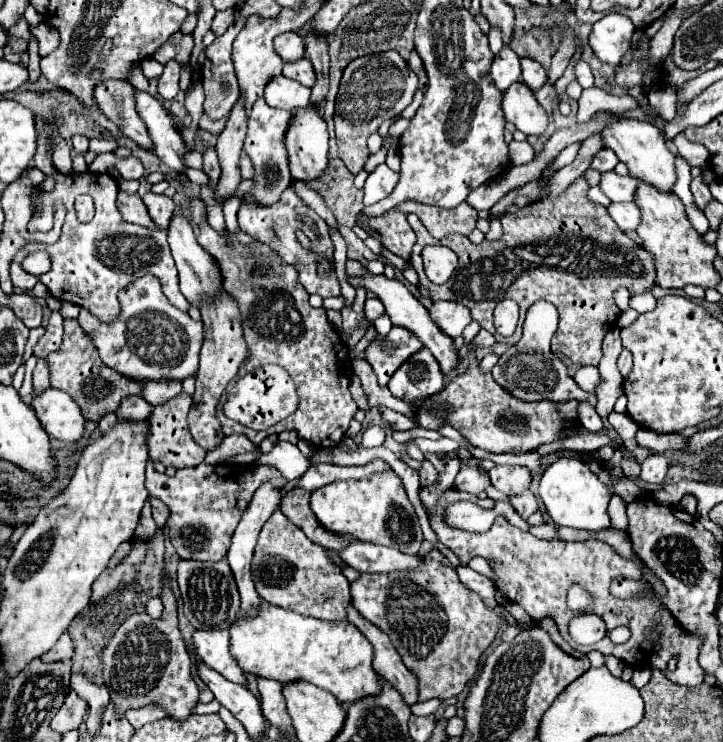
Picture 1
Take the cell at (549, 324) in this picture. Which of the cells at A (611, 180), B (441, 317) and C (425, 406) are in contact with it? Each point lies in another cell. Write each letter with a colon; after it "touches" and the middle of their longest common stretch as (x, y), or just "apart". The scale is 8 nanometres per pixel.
A: apart
B: apart
C: touches (527, 401)

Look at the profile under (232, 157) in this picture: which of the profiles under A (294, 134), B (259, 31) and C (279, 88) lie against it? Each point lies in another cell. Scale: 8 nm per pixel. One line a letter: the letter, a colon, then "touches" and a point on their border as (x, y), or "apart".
A: apart
B: touches (243, 102)
C: apart

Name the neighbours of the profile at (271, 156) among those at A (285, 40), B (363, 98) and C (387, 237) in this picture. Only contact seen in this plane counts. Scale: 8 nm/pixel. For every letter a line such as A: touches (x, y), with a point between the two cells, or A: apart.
A: apart
B: apart
C: apart

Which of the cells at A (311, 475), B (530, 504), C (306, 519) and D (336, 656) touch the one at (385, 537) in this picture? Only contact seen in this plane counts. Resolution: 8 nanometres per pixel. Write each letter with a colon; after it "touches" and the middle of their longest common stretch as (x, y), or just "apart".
A: touches (349, 478)
B: apart
C: touches (323, 525)
D: apart

